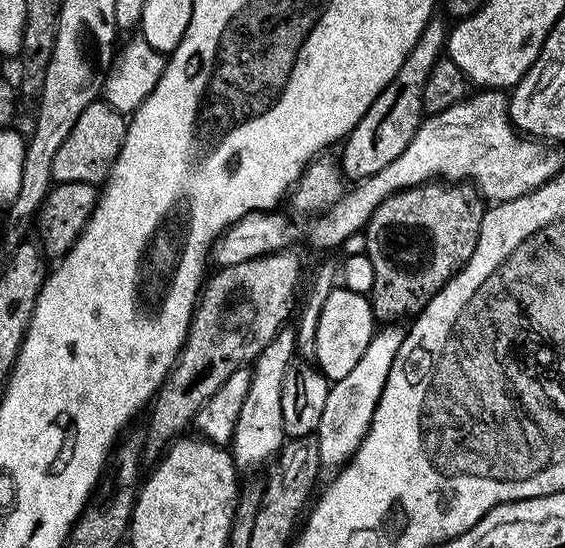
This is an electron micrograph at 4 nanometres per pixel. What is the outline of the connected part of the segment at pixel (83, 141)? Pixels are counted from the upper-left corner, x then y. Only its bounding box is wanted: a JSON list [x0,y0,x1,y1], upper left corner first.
[51,99,126,184]

